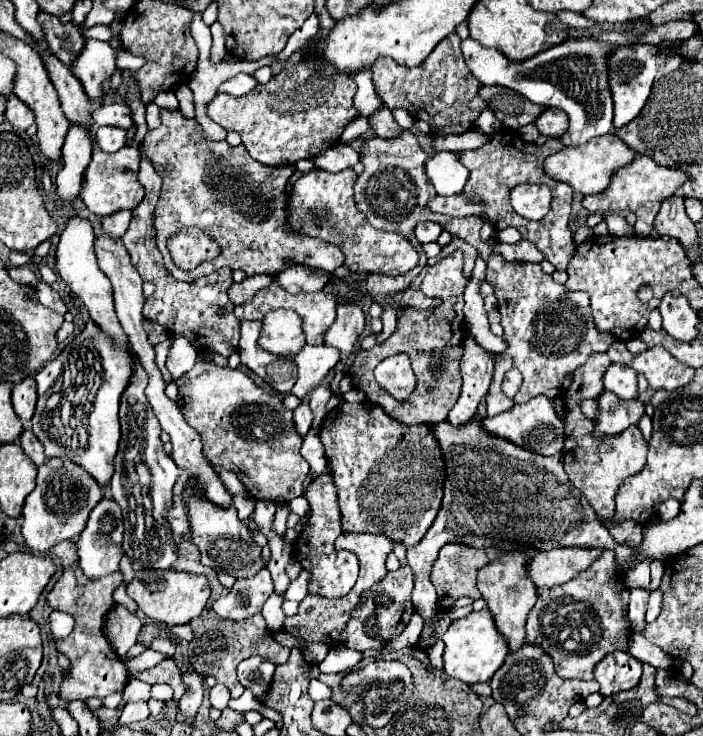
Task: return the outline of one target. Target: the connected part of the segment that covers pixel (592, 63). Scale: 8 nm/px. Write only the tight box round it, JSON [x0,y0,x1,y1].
[463,18,653,146]

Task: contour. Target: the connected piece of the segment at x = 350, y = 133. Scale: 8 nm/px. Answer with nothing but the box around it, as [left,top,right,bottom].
[339,116,371,144]

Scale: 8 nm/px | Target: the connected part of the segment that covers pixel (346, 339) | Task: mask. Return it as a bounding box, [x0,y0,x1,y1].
[325,302,365,360]

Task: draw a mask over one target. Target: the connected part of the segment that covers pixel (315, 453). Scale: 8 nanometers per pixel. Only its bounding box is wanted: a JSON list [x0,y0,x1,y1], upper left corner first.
[301,428,327,476]

